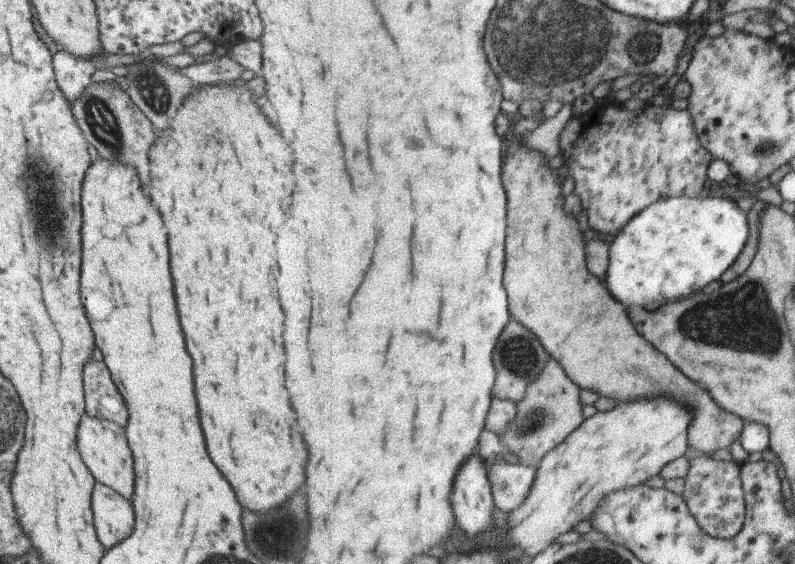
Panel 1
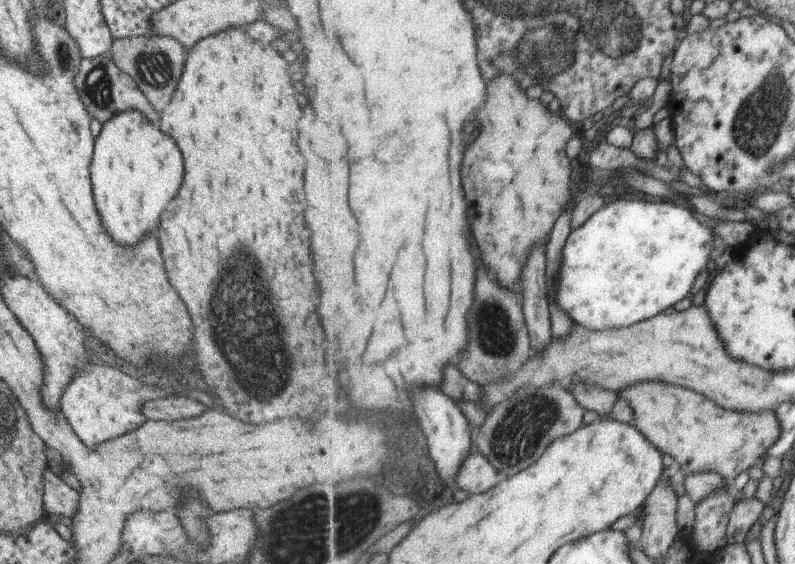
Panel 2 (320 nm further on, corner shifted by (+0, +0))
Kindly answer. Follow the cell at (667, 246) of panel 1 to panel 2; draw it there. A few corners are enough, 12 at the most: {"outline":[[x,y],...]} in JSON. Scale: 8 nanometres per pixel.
{"outline":[[665,200],[607,203],[559,252],[583,328],[665,312],[713,230]]}

